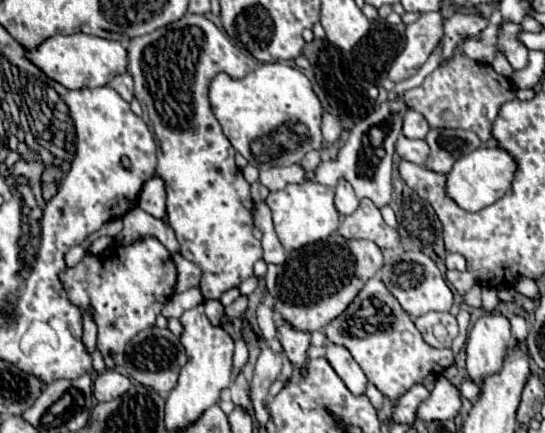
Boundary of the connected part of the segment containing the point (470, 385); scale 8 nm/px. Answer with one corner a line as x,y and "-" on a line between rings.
465,379
459,387
460,394
463,398
468,399
471,403
475,402
480,394
480,388
469,379

